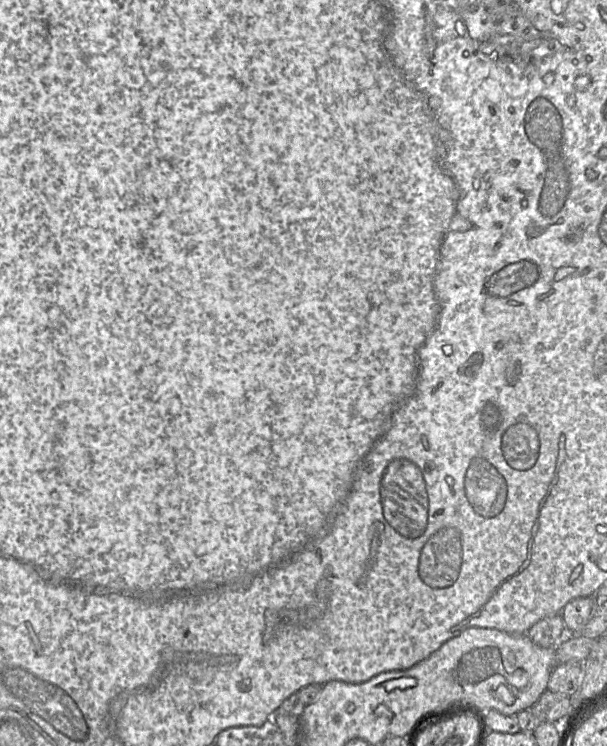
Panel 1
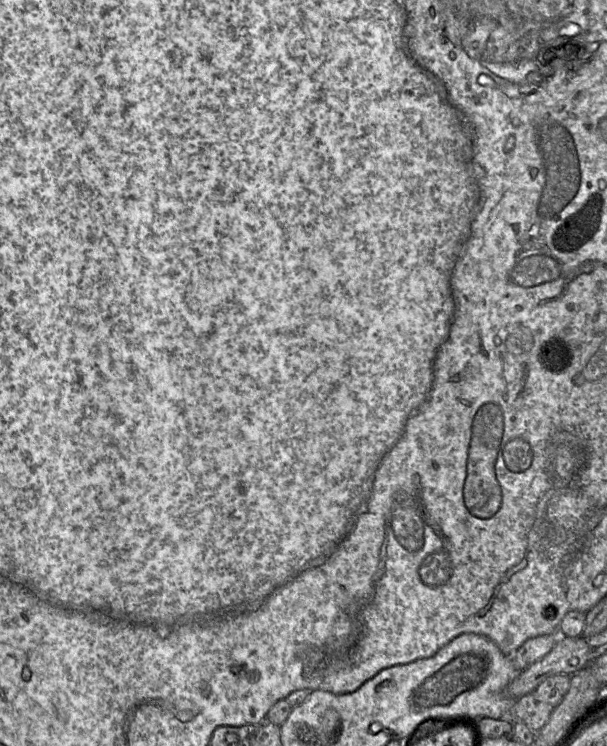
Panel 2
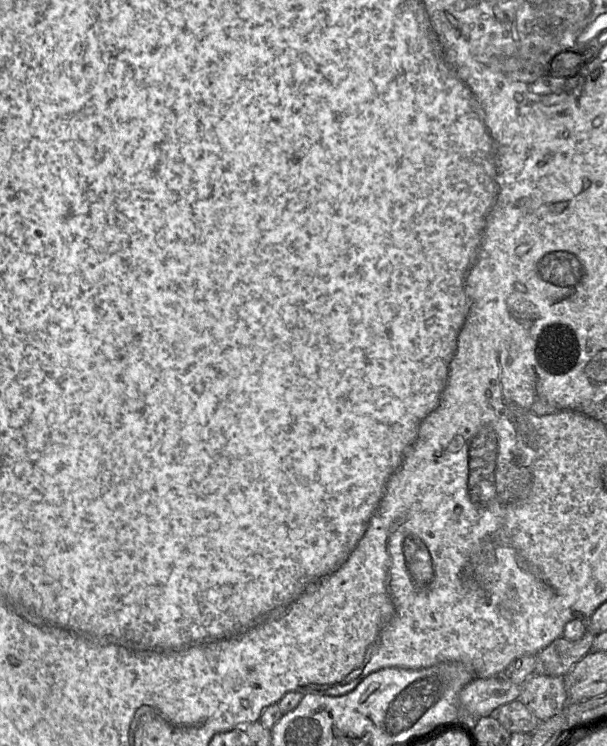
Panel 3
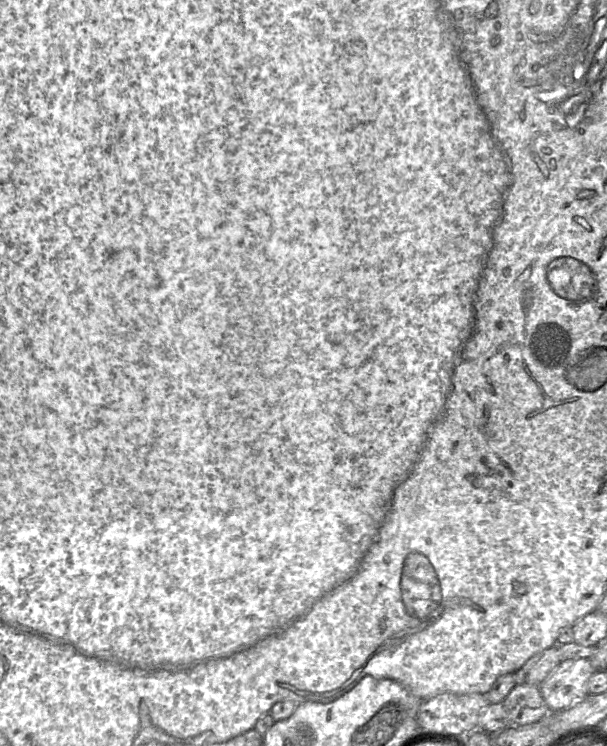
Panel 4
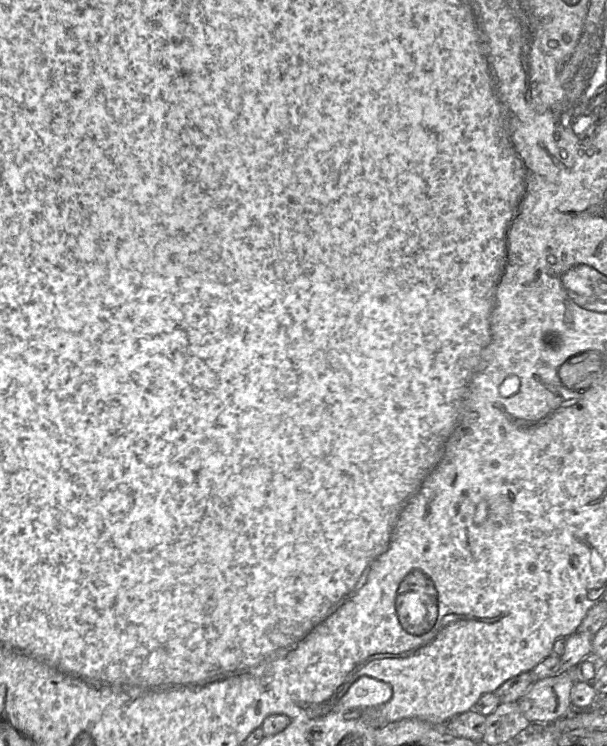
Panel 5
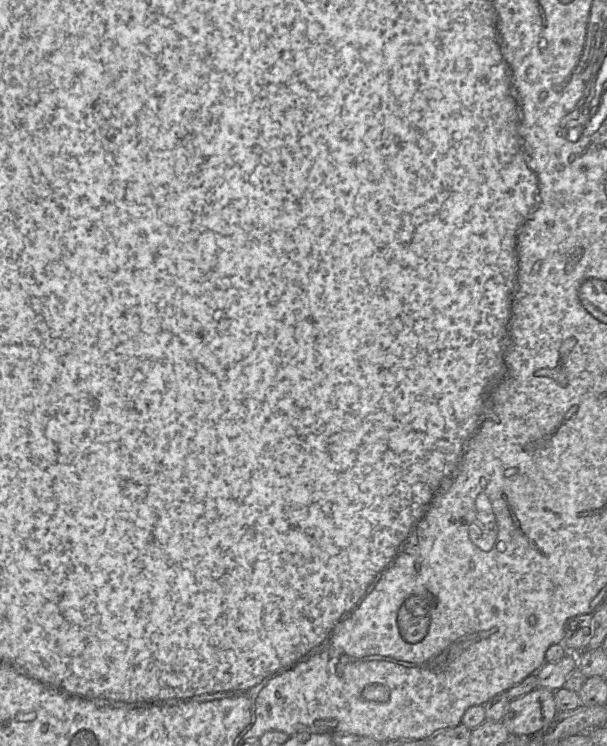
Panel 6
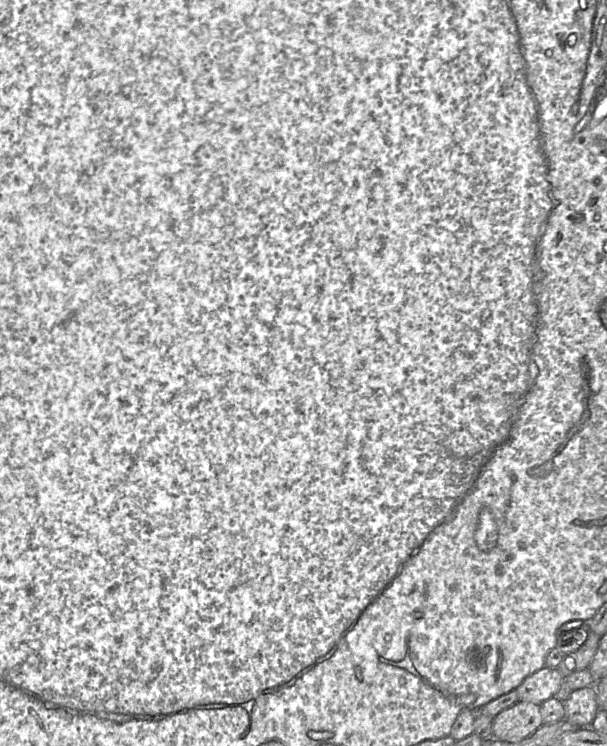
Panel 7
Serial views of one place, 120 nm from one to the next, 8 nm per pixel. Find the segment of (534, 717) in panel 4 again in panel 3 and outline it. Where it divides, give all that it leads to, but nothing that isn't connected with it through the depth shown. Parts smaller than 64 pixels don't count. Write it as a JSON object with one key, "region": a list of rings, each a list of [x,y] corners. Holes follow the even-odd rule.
{"region":[[[532,675],[524,684],[517,698],[540,720],[556,715],[568,703],[563,676]]]}

